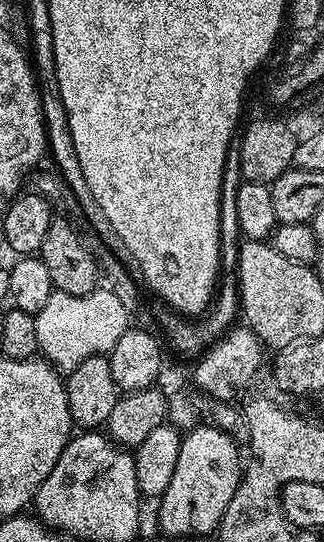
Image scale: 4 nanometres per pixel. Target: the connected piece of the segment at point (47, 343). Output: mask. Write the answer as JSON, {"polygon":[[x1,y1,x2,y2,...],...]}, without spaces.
{"polygon":[[99,288,84,296,72,296,63,290,52,292,48,304,34,315,36,340,41,357,59,372,75,370,84,360,101,354,109,355,120,336,131,329,132,316,110,288]]}

